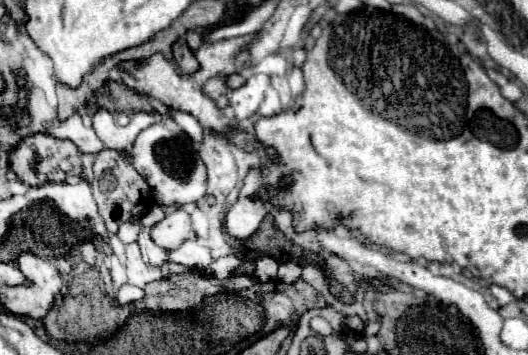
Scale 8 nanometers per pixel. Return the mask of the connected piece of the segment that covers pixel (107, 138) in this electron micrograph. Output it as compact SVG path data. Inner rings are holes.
M99 110L93 116L93 128L95 128L97 136L101 138L101 142L107 148L123 152L123 154L127 154L133 148L133 142L139 136L139 132L145 130L147 126L151 126L153 122L155 122L155 116L147 114L147 112L131 114L131 122L127 126L117 126L113 122L111 112L107 112L107 110Z

